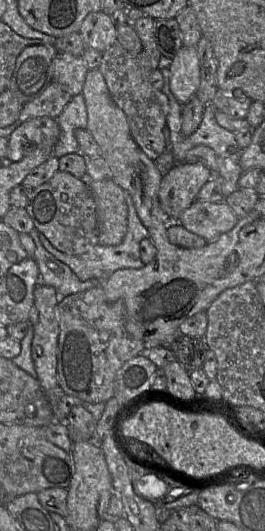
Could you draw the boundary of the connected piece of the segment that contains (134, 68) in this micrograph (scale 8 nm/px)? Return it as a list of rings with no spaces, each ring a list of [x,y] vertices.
[[[142,16],[133,25],[142,43],[140,53],[131,53],[119,43],[102,52],[98,70],[102,73],[114,103],[124,111],[130,134],[141,150],[152,160],[156,160],[170,147],[167,115],[169,99],[161,90],[155,89],[150,81],[150,73],[159,67],[161,53],[154,39],[154,19]]]

